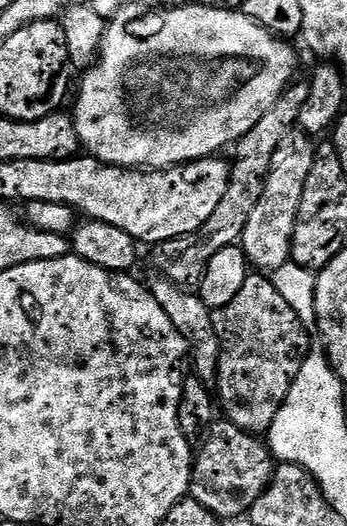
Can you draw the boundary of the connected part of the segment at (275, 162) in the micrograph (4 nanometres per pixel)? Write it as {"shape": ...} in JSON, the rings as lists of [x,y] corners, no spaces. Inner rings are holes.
{"shape":[[[295,129],[289,131],[284,141],[280,141],[276,157],[272,157],[264,193],[260,193],[260,201],[256,201],[256,209],[252,209],[252,217],[248,217],[248,225],[240,240],[247,264],[259,272],[278,273],[291,262],[292,233],[300,213],[300,197],[304,197],[304,181],[308,181],[308,173],[312,169],[315,146],[311,136]]]}

